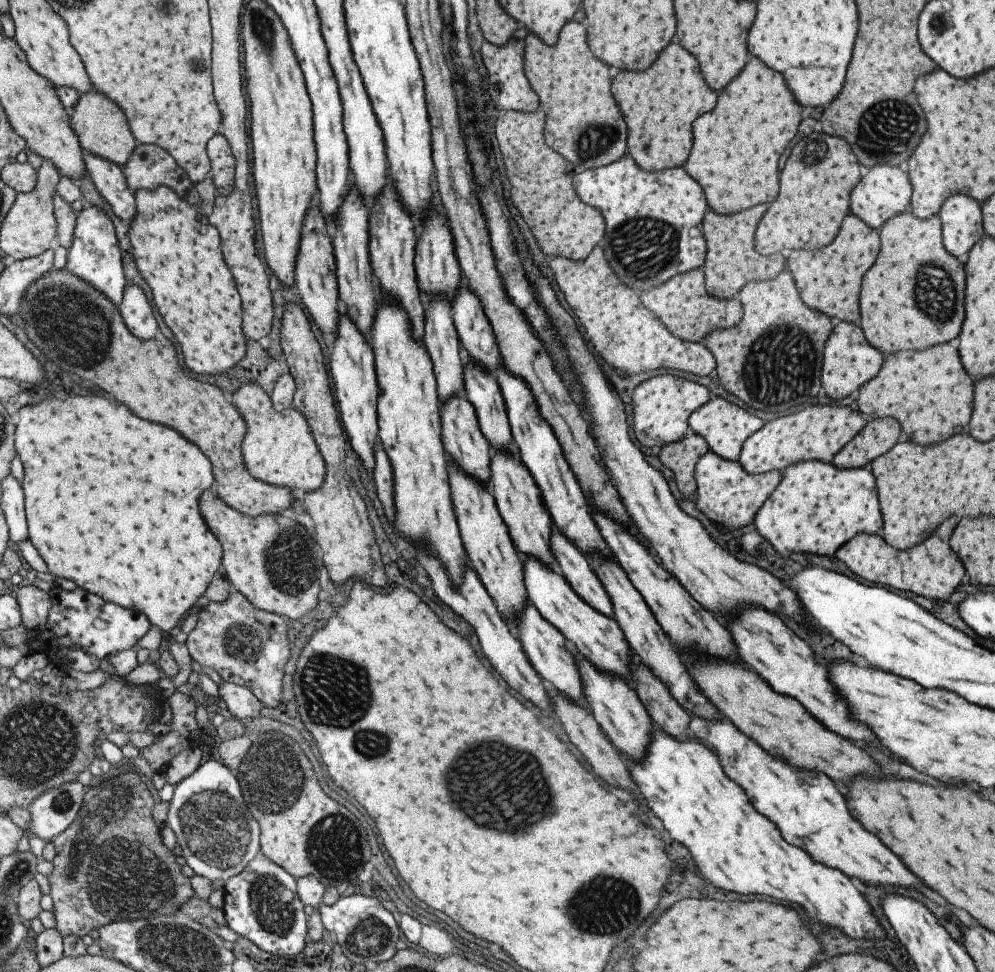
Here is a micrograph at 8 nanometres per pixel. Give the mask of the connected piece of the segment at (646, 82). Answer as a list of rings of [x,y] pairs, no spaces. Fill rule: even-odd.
[[[669,44],[645,72],[615,74],[611,96],[625,116],[628,156],[646,172],[683,166],[691,148],[691,122],[715,106],[715,92],[705,86],[697,62],[677,44]]]

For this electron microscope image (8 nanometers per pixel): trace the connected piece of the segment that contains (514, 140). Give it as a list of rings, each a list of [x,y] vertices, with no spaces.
[[[539,109],[534,112],[506,111],[493,126],[493,136],[511,185],[511,204],[529,227],[544,255],[581,261],[596,245],[601,244],[604,219],[597,208],[579,200],[572,186],[577,168],[545,144],[543,128],[544,115]]]

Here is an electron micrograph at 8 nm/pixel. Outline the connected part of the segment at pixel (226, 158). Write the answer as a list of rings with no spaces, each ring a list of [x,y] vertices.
[[[217,133],[211,136],[207,140],[205,152],[215,190],[217,193],[230,192],[234,186],[234,159],[225,138]]]

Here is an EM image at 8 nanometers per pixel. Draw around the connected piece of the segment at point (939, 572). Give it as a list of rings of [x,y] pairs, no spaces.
[[[955,516],[947,518],[937,526],[933,534],[907,551],[897,551],[887,546],[879,534],[859,533],[837,548],[834,556],[841,560],[855,576],[869,580],[871,584],[887,586],[901,592],[913,592],[931,600],[947,600],[955,592],[955,588],[959,586],[965,574],[960,560],[947,544],[955,524],[957,524]]]

